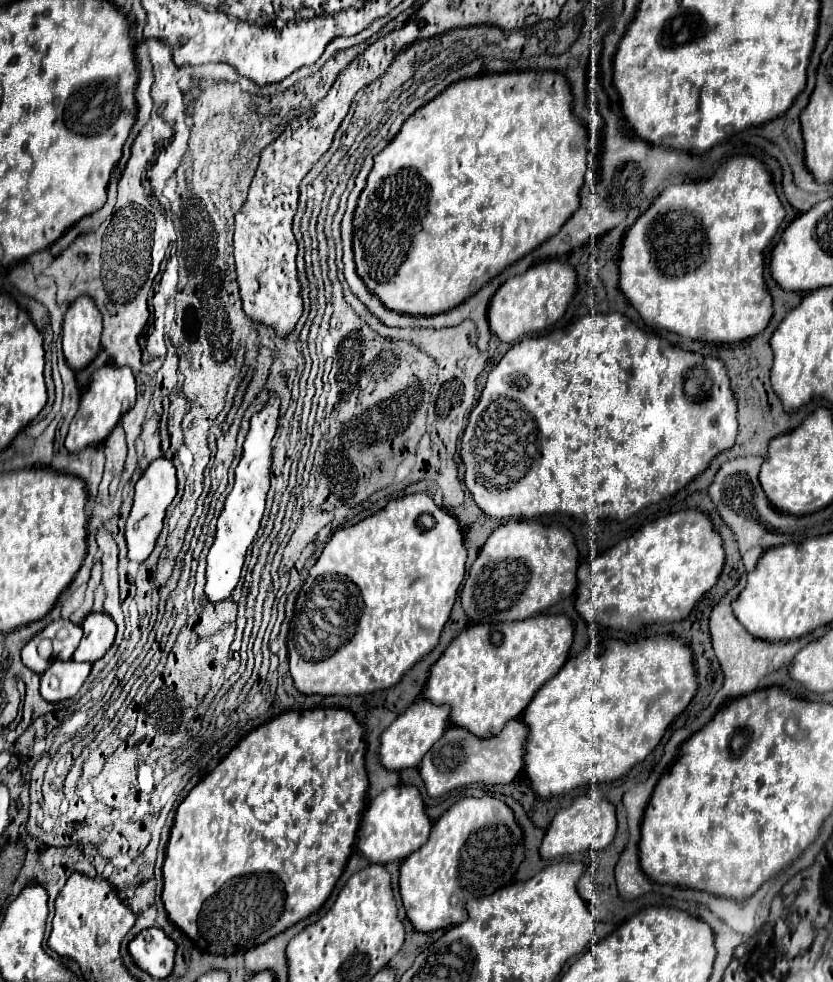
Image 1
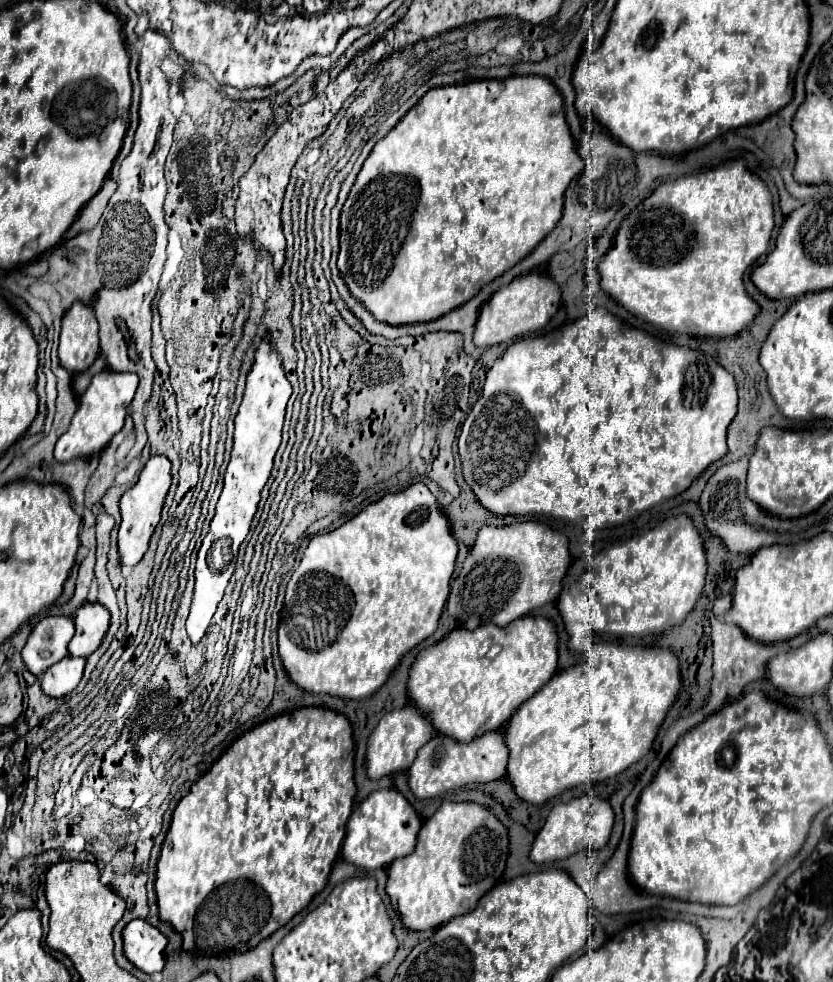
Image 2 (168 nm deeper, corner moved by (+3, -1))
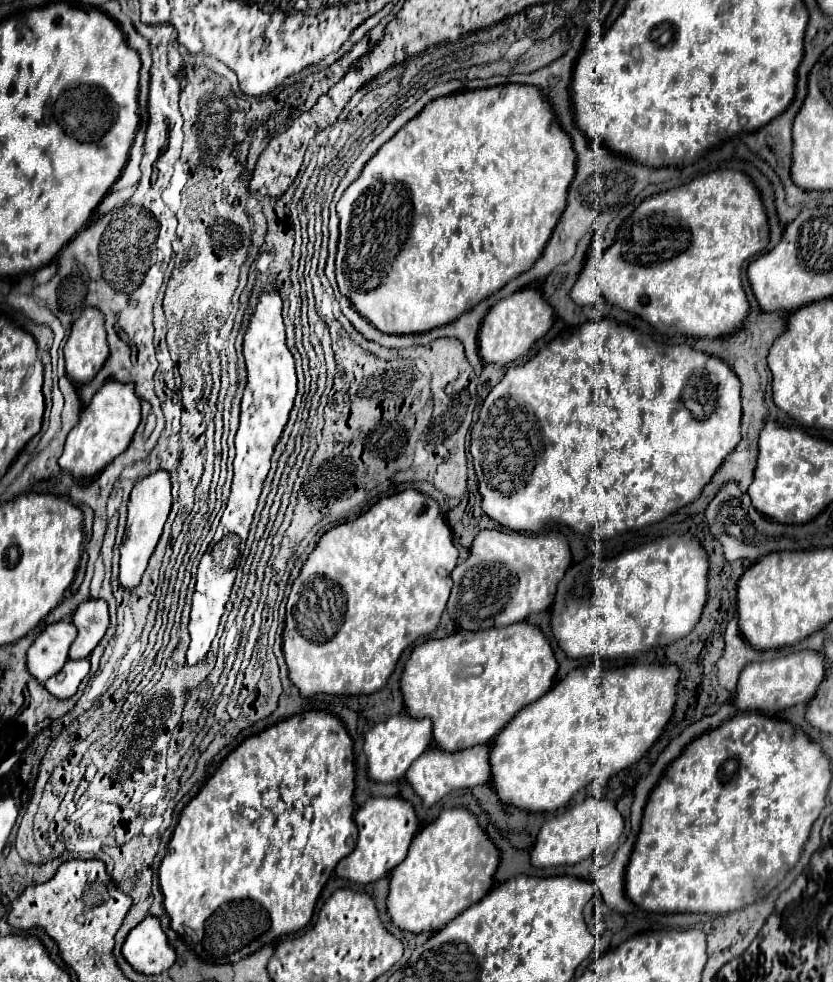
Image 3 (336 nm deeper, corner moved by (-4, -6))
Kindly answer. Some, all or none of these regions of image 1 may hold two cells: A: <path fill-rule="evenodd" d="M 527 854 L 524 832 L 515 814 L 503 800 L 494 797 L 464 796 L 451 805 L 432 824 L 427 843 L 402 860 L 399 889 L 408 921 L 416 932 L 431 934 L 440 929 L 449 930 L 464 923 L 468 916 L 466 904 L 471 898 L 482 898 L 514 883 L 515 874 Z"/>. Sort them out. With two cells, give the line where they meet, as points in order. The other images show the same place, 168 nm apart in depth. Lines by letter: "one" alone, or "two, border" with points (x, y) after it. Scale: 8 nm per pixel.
A: one

